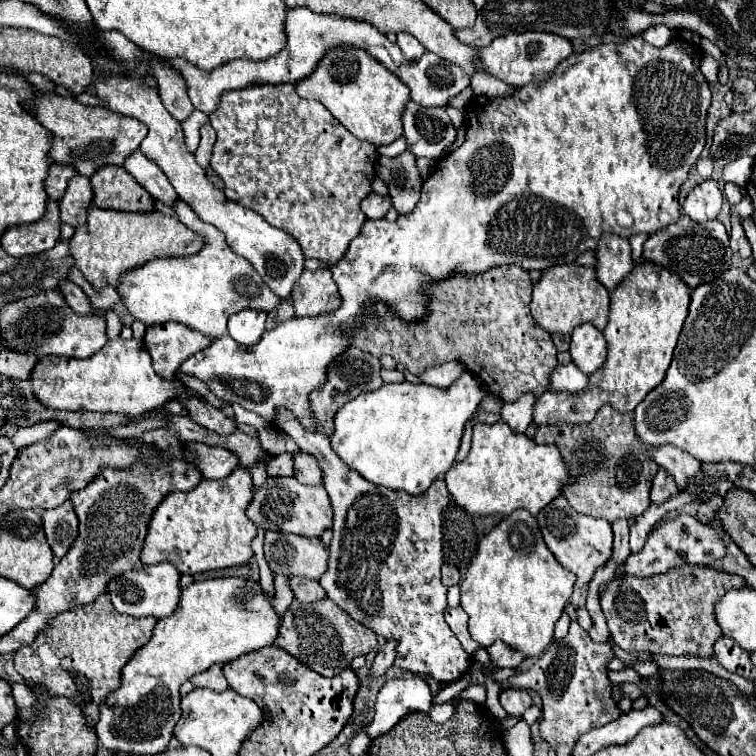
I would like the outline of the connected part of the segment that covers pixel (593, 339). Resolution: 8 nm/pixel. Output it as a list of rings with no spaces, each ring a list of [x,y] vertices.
[[[581,324],[571,334],[569,354],[583,374],[593,374],[607,358],[607,342],[603,332],[593,324]]]

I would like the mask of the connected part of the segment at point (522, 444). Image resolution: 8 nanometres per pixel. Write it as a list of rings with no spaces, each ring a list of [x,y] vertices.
[[[477,422],[473,426],[473,440],[467,458],[457,462],[445,474],[445,484],[453,500],[473,516],[509,516],[519,508],[535,516],[561,494],[561,488],[569,484],[569,474],[565,472],[561,454],[553,444],[539,446],[525,434],[513,434],[505,422]]]

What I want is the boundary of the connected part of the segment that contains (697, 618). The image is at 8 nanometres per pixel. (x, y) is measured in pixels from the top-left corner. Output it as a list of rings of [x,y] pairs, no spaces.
[[[683,564],[649,578],[619,576],[599,594],[601,610],[613,642],[629,654],[669,654],[713,658],[713,644],[723,636],[717,626],[715,606],[733,588],[745,588],[741,576],[713,570],[711,566]]]

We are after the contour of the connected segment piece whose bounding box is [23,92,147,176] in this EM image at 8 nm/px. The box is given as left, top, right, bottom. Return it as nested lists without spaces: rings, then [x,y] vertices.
[[[39,92],[31,104],[23,106],[33,108],[39,124],[53,134],[53,148],[49,158],[59,164],[73,164],[83,176],[93,176],[95,170],[105,164],[123,166],[125,158],[129,158],[147,136],[143,122],[121,116],[117,112],[109,112],[103,106],[83,106],[69,96]]]

